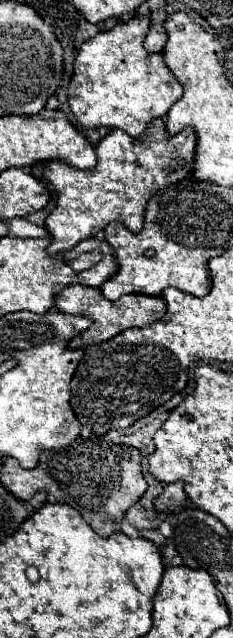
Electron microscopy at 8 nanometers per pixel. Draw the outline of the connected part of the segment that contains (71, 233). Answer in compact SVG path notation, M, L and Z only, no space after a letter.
M155 118L149 128L145 130L145 134L141 138L131 138L127 132L123 130L111 130L95 148L97 152L97 164L89 170L77 170L71 168L69 164L61 162L61 160L51 160L45 164L43 176L47 178L47 182L55 188L57 192L57 206L55 210L49 214L49 218L45 220L45 226L49 228L51 234L51 246L47 248L47 252L51 256L59 254L59 252L67 252L71 248L75 248L81 240L85 238L93 238L99 232L105 230L105 226L113 220L123 222L129 230L139 232L143 228L143 220L145 220L145 206L149 202L149 198L157 192L163 190L165 186L171 186L173 182L179 182L183 178L189 178L193 174L193 156L195 156L195 146L197 146L197 136L193 128L185 128L179 134L171 136L165 130L165 122L161 118Z

